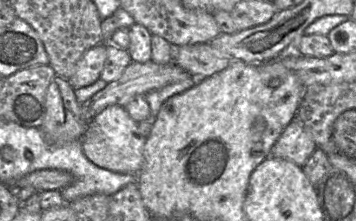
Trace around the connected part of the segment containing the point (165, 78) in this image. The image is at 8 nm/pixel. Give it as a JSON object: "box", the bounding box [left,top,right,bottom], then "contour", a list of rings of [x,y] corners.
{"box":[83,61,190,120],"contour":[[[149,61],[146,63],[132,62],[121,76],[97,92],[88,102],[83,103],[85,120],[91,119],[113,105],[124,107],[134,97],[147,95],[169,84],[180,82],[190,76],[175,63],[160,65]]]}

